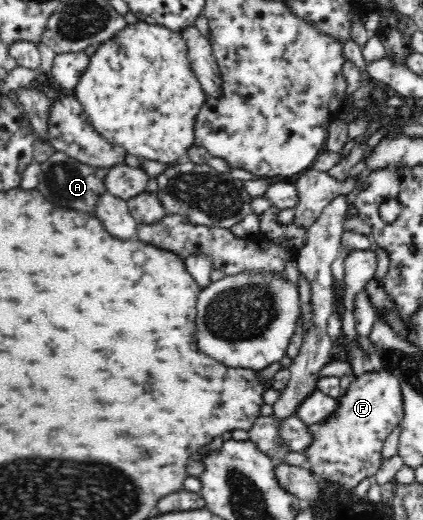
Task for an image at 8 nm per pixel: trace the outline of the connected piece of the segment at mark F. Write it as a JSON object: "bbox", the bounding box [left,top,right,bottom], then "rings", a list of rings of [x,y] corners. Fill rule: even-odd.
{"bbox":[302,357,404,492],"rings":[[[385,357],[382,370],[367,370],[366,373],[353,378],[346,394],[338,397],[338,406],[334,414],[326,418],[326,422],[308,425],[314,440],[302,451],[307,457],[307,468],[318,479],[328,480],[353,492],[362,480],[375,476],[378,472],[382,463],[383,444],[404,416],[400,379],[398,375],[394,375],[387,361]]]}

